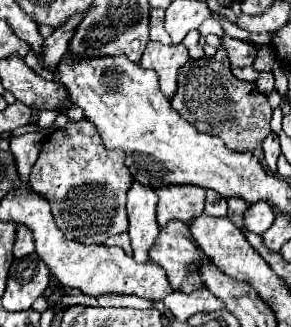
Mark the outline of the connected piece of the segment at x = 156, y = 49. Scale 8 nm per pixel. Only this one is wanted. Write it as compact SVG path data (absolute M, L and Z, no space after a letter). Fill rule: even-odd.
M149 41L139 61L139 67L157 71L161 91L167 99L171 99L177 87L177 71L179 67L183 67L183 63L187 63L187 59L189 55L183 45L163 45L163 43Z

